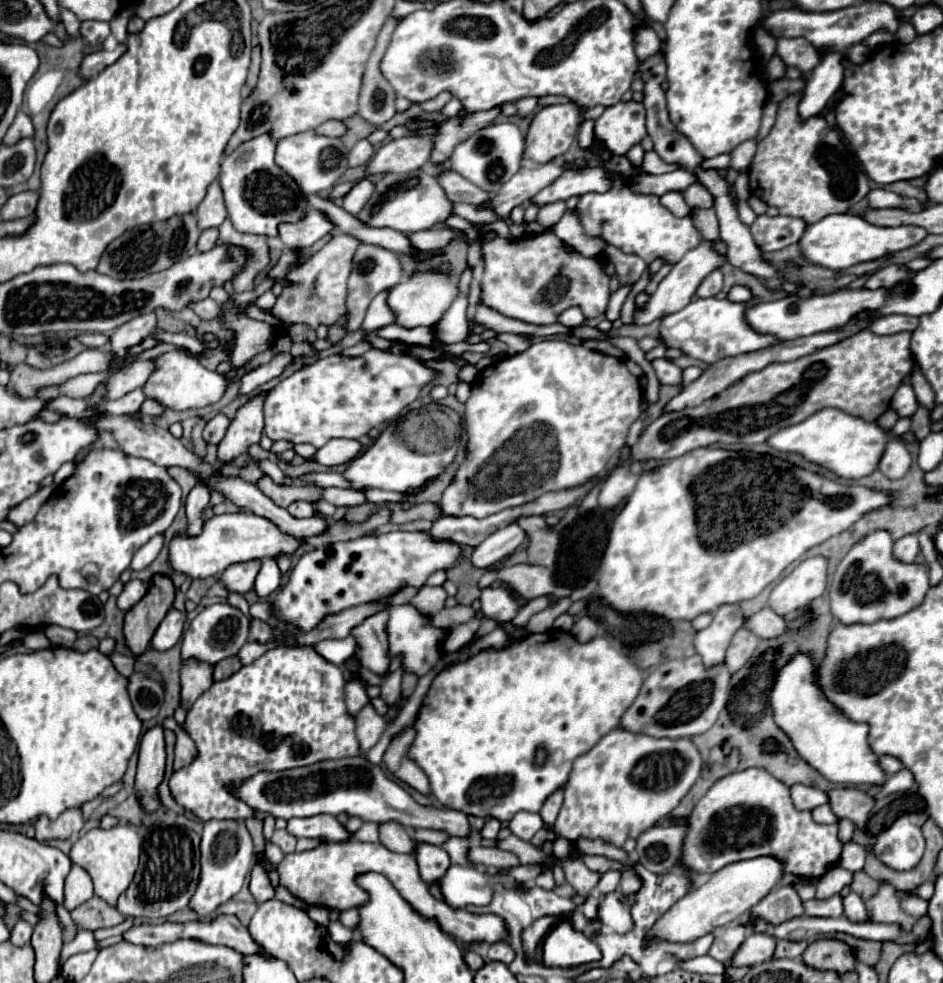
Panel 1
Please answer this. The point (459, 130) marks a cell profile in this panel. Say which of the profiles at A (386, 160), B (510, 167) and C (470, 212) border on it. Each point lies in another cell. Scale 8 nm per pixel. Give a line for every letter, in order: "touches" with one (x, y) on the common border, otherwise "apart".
A: touches (432, 149)
B: touches (466, 138)
C: apart

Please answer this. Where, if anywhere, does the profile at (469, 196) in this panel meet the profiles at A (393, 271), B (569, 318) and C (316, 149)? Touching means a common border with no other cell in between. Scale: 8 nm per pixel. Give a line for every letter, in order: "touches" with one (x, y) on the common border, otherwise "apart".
A: apart
B: apart
C: apart

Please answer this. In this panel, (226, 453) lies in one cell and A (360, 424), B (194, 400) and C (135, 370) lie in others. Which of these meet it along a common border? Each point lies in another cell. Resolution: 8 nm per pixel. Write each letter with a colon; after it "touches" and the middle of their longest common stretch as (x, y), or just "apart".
A: touches (263, 413)
B: apart
C: apart

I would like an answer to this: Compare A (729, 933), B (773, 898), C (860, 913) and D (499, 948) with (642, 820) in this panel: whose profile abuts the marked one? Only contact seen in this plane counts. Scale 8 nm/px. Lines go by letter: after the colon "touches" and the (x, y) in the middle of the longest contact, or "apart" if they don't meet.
A: apart
B: apart
C: apart
D: apart

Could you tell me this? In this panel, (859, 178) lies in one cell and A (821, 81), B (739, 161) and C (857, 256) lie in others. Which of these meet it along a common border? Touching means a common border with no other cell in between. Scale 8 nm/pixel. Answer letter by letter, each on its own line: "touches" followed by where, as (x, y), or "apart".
A: touches (800, 114)
B: touches (753, 155)
C: touches (827, 215)

